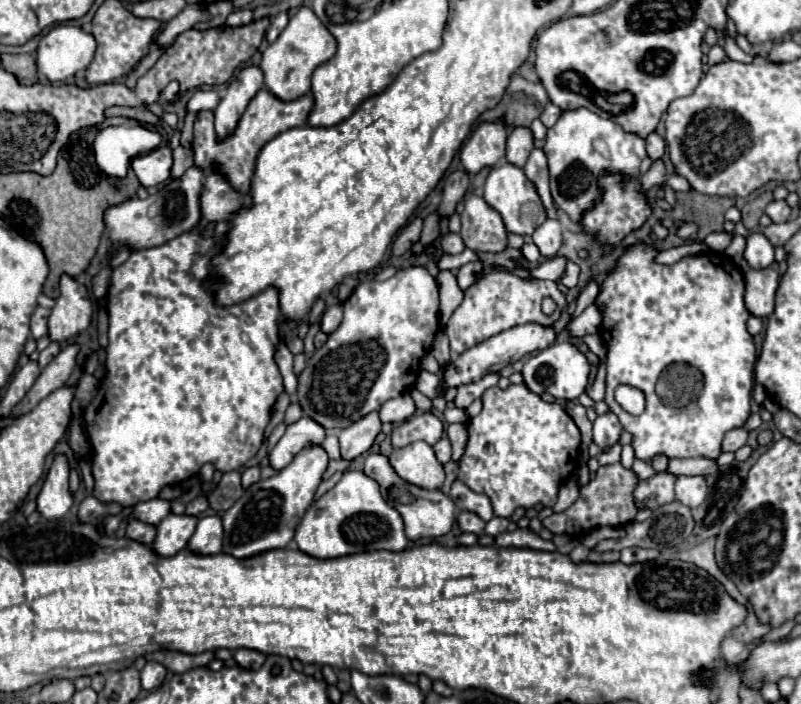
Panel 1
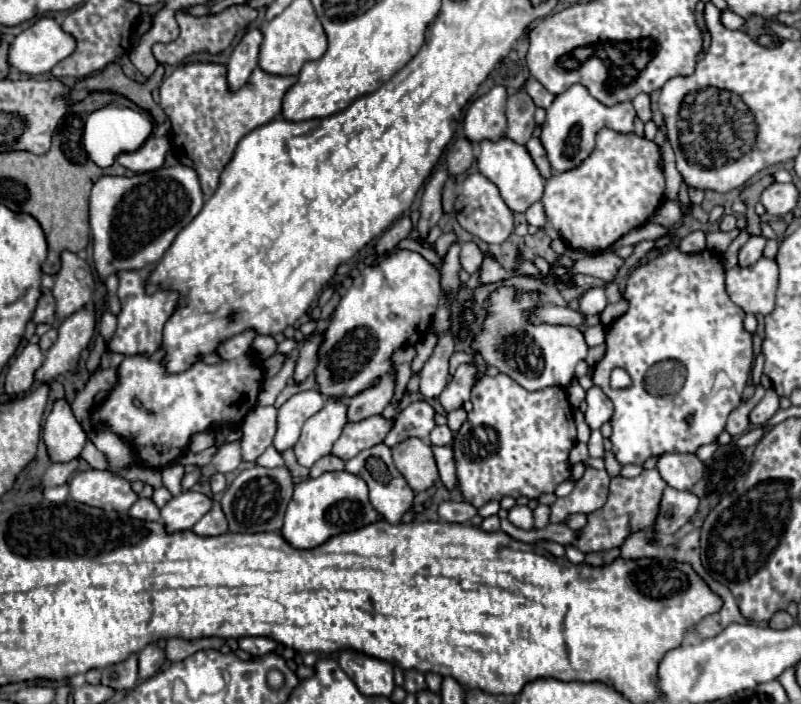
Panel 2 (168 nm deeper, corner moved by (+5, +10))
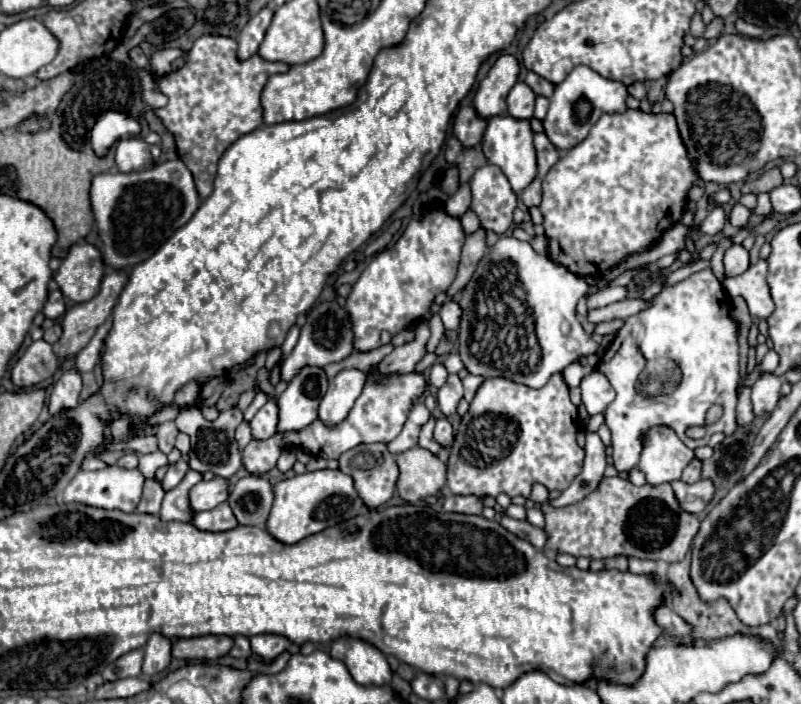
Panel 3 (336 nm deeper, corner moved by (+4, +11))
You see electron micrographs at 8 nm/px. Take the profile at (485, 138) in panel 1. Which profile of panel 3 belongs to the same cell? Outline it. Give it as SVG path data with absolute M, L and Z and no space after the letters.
M502 54L488 76L480 82L474 96L474 110L480 118L488 120L492 116L506 116L506 96L518 80L518 62L514 56Z

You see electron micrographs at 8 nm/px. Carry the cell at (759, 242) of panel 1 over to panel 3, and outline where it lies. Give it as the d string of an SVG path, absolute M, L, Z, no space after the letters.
M732 244L724 252L726 276L738 276L738 274L746 272L748 266L750 266L750 256L748 256L748 250L742 244Z

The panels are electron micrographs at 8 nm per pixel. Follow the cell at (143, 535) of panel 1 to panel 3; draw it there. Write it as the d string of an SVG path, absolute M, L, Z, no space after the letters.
M146 480L144 484L144 494L142 500L138 504L138 512L146 512L146 514L158 514L160 512L160 504L162 504L164 492L158 480Z

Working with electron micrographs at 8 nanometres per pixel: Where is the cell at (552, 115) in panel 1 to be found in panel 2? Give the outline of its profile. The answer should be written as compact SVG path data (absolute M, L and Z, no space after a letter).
M527 79L527 83L525 83L525 91L531 95L531 99L539 105L539 107L543 107L543 109L547 109L551 103L553 103L553 99L555 99L555 95L553 93L549 93L539 81L535 81L535 79Z

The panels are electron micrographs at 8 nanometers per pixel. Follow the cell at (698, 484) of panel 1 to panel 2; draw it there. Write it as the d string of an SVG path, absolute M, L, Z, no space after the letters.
M663 453L655 469L669 487L691 489L703 477L703 463L695 453Z

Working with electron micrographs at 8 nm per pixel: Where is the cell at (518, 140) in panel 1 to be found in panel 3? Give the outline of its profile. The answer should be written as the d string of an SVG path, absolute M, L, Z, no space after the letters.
M516 82L508 94L508 114L516 120L532 120L536 94L524 84Z

